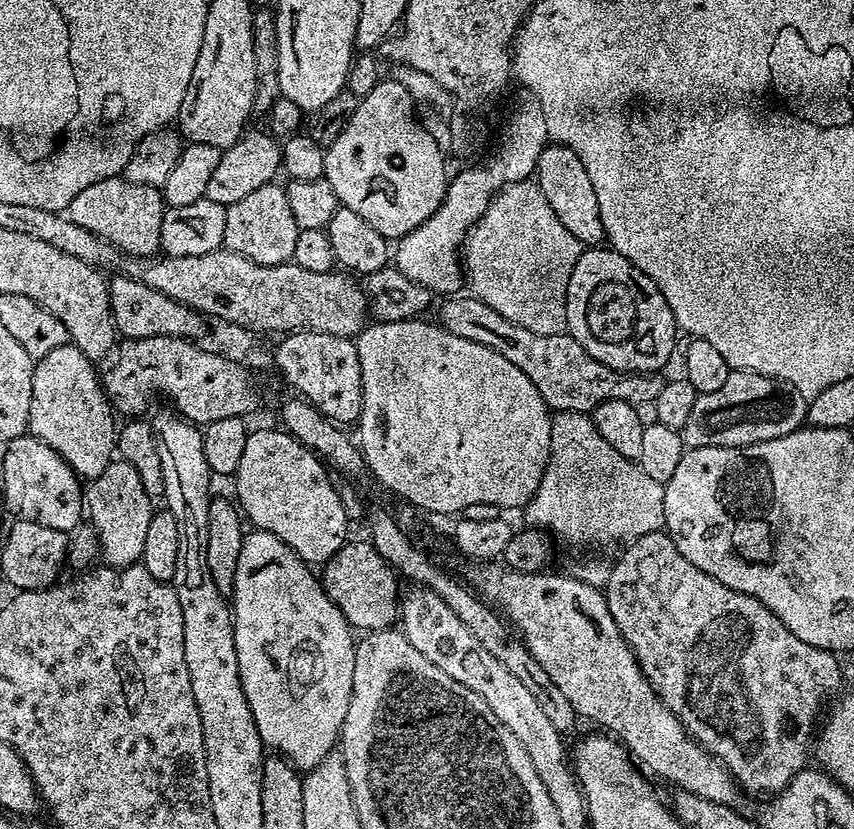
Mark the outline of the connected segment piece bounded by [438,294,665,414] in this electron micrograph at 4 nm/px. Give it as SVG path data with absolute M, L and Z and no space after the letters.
M452 294L440 304L439 323L450 334L458 334L458 338L466 338L469 342L478 342L482 346L490 346L502 358L514 362L530 382L534 382L534 390L542 394L553 413L582 412L591 413L602 402L617 400L636 405L638 402L650 402L658 398L665 382L663 375L655 372L623 372L614 370L598 358L586 354L586 350L572 336L558 334L534 334L534 330L526 330L526 326L518 326L510 322L510 318L502 318L494 306L486 306L474 294Z

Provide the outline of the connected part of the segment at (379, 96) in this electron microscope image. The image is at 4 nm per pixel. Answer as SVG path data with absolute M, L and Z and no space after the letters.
M384 78L374 86L374 90L370 90L370 94L359 97L346 130L342 130L342 134L338 134L336 141L325 151L323 179L328 180L330 186L334 186L334 194L343 207L354 210L354 214L358 214L361 218L366 218L366 222L370 222L370 226L374 226L374 230L378 230L378 234L382 234L389 242L396 242L401 236L410 234L410 230L422 226L422 222L426 222L426 218L430 218L430 214L434 214L434 210L438 210L438 206L444 200L444 195L448 193L450 172L444 169L444 155L445 153L438 146L438 142L434 142L434 138L421 124L420 117L416 114L416 105L412 103L406 86L402 86L399 79L388 80L388 78Z

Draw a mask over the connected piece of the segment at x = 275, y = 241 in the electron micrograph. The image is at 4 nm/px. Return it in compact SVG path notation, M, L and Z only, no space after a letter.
M273 182L266 186L258 186L258 190L252 191L247 198L242 198L242 202L227 205L226 234L223 242L223 247L227 251L242 254L250 258L250 262L258 262L262 266L278 266L292 260L294 242L298 242L301 228L294 222L294 213L290 210L290 198L287 191L283 187L279 188L278 185L279 183Z

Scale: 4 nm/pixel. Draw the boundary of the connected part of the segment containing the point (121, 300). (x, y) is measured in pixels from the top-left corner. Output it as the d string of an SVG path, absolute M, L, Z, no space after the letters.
M113 275L108 283L111 312L117 333L125 339L138 337L170 336L200 340L206 332L207 319L204 314L185 304L146 286L129 276Z

